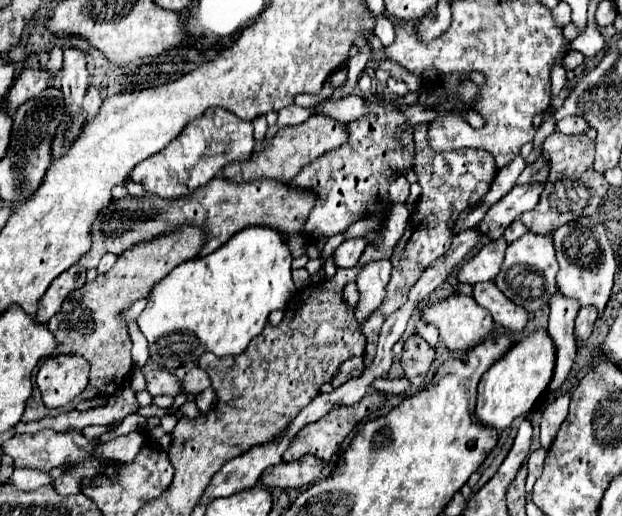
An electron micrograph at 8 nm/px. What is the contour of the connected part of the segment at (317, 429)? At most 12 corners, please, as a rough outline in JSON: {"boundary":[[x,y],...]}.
{"boundary":[[368,392],[360,402],[328,412],[300,430],[284,462],[306,454],[328,462],[344,438],[386,396]]}

